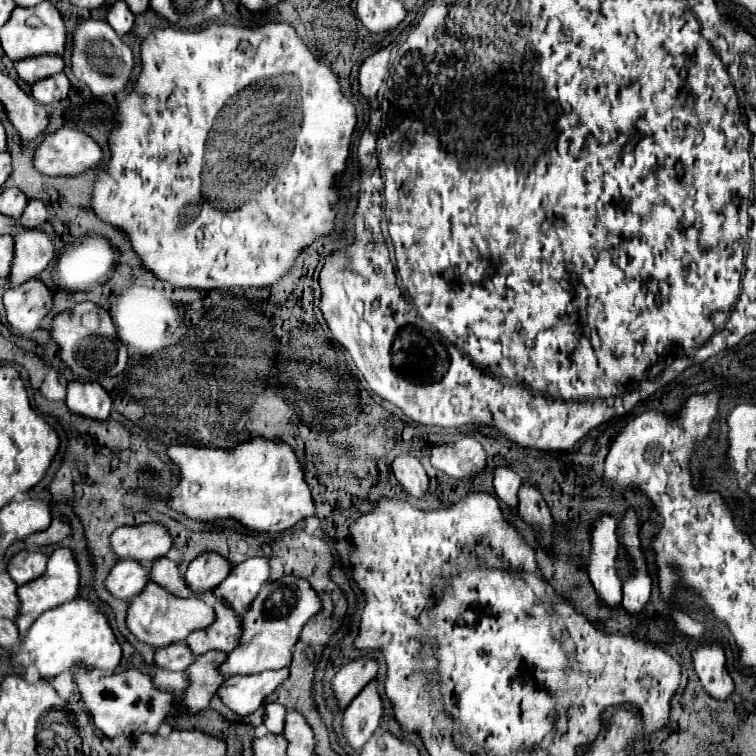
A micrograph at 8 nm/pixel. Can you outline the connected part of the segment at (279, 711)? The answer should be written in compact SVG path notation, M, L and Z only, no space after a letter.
M263 703L265 707L265 715L263 715L263 725L267 727L269 733L279 735L283 729L283 715L287 713L283 705L279 703Z

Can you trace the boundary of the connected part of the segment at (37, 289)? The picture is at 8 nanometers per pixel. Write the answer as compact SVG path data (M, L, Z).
M39 279L11 287L3 295L7 323L21 335L29 335L39 329L41 321L51 309L51 303L51 293Z

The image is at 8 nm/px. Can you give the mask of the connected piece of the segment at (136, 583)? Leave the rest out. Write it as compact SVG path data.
M119 561L105 579L105 589L117 597L127 599L139 595L139 589L147 585L147 565L139 565L137 561Z

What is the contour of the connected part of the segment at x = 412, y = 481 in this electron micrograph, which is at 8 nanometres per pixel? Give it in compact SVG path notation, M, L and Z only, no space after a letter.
M399 455L391 461L391 469L393 469L393 475L397 477L397 481L413 497L421 497L429 489L429 477L427 477L423 465L419 463L419 459L415 459L411 455Z

